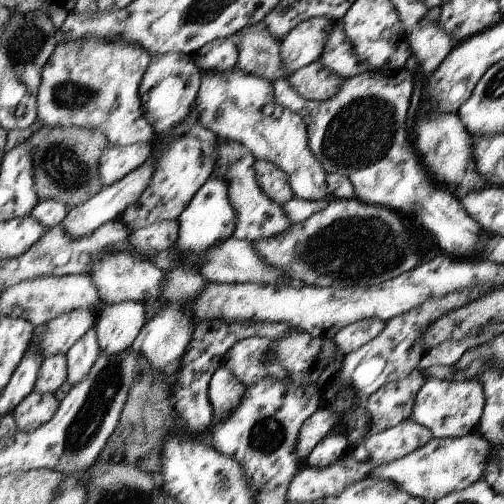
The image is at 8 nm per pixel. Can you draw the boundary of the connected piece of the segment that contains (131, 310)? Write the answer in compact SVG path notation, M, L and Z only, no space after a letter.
M120 302L120 304L103 305L95 313L95 329L102 355L116 356L136 347L137 336L146 322L145 303Z

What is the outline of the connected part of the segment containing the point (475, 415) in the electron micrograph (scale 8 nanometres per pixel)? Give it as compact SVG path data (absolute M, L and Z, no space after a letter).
M422 371L424 384L418 391L412 407L411 419L429 428L433 438L455 439L478 431L486 396L481 382L476 380L454 381L432 378L428 372Z

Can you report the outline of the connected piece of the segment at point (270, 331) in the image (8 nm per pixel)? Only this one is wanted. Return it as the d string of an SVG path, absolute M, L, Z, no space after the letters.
M208 320L193 325L192 338L188 342L188 348L180 360L180 368L172 378L172 394L174 408L176 408L182 425L186 430L202 432L211 428L213 408L208 398L208 387L212 375L224 362L226 353L239 340L252 336L266 336L270 340L278 340L278 336L284 336L292 332L288 324L226 324L226 320Z

